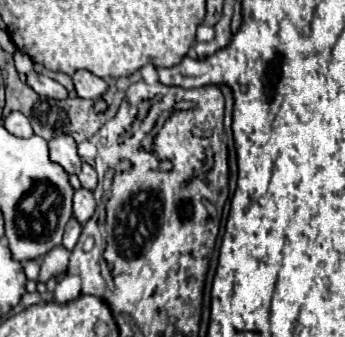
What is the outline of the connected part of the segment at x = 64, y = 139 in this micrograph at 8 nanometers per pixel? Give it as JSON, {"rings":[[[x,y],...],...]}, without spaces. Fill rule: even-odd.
{"rings":[[[56,136],[48,142],[50,146],[50,160],[60,164],[68,174],[78,174],[82,160],[76,152],[76,142],[72,136]]]}

